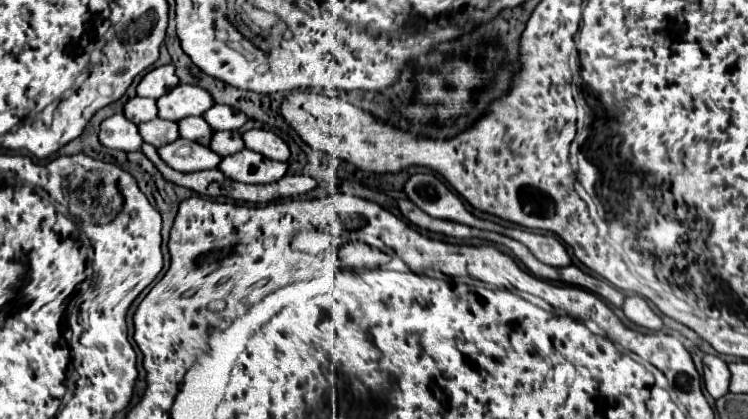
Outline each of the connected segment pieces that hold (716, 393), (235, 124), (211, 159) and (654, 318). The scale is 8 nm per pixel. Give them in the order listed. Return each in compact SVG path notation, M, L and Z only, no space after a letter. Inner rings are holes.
M704 355L704 381L706 381L708 393L714 399L724 397L724 393L730 393L730 389L728 389L728 381L730 381L728 365L716 355Z
M214 105L212 109L208 109L208 113L204 113L204 119L214 131L240 129L248 121L244 113L240 113L238 109L232 109L230 105Z
M178 139L174 143L168 143L164 147L158 149L160 157L176 171L182 171L182 173L192 173L192 171L204 171L204 169L216 169L218 163L222 161L222 157L218 153L214 153L210 147L204 147L204 145L196 145L192 141L184 141L184 139ZM182 145L190 145L192 147L192 153L188 157L178 157L176 155L176 149L182 147Z
M640 295L628 297L628 299L624 301L624 307L622 307L622 309L624 309L626 317L628 317L632 323L640 325L640 327L646 327L646 329L652 329L652 331L658 331L658 329L664 327L662 317L656 315L656 313L650 309L650 305L648 305Z

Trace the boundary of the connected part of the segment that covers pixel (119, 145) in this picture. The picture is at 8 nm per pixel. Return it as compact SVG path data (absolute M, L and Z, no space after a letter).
M116 113L102 121L100 143L104 147L120 149L120 151L140 151L140 145L144 141L138 133L138 125L128 121L122 113Z

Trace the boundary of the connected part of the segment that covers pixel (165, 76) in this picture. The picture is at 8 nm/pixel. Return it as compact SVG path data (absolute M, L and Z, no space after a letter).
M162 65L162 67L156 67L144 75L144 79L138 85L138 95L160 99L164 93L174 89L178 83L180 81L176 77L176 67L174 65Z

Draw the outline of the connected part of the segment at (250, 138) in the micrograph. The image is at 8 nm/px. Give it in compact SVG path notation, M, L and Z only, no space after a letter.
M250 129L244 133L244 143L248 149L252 149L268 159L274 159L274 161L288 161L288 157L290 157L288 145L272 131Z

